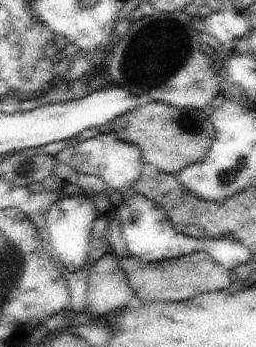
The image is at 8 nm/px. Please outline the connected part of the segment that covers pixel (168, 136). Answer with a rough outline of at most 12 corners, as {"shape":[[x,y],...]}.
{"shape":[[166,102],[114,120],[144,162],[176,175],[216,140],[208,113]]}

